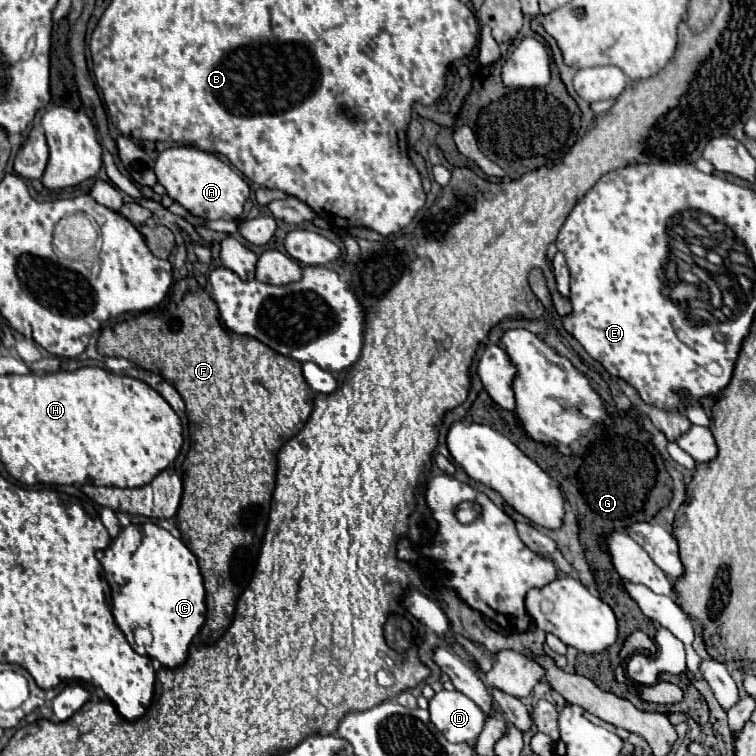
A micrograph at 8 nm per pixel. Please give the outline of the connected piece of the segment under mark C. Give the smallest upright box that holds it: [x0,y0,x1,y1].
[99,522,205,668]

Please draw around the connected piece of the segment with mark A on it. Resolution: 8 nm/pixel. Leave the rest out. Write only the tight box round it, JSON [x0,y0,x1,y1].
[155,146,249,220]

